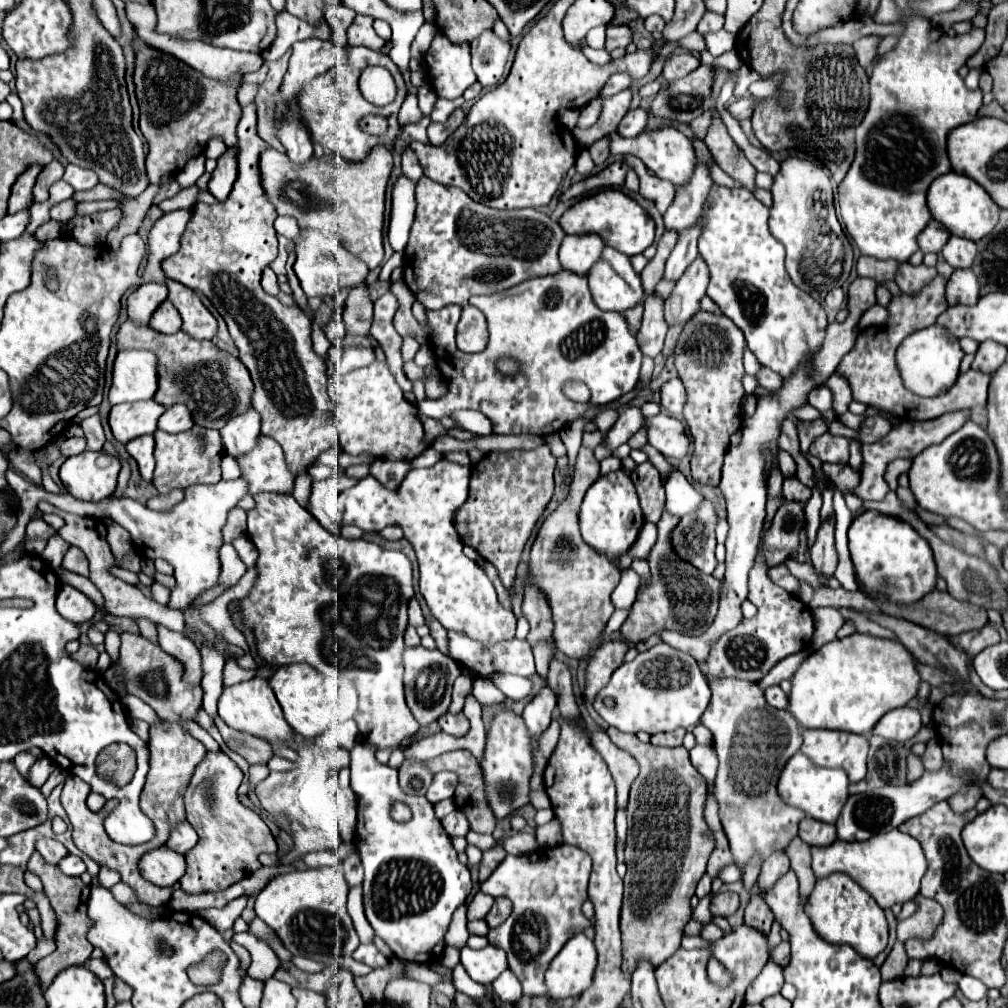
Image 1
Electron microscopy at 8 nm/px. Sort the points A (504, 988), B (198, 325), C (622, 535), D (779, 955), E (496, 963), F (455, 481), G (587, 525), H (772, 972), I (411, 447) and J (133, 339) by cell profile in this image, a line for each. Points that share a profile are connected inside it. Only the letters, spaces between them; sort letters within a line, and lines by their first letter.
A
B
C G
D
E
F
H
I
J

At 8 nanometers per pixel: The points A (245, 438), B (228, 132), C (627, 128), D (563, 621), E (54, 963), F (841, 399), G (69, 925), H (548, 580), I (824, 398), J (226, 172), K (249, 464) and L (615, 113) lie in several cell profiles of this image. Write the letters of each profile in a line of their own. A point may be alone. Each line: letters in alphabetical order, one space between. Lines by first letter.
A
B
C
D H
E G
F
I
J
K
L

